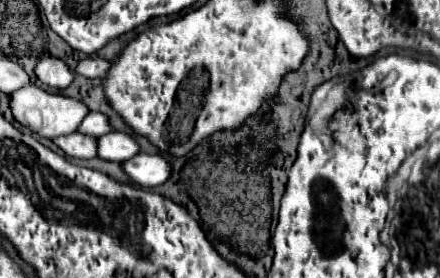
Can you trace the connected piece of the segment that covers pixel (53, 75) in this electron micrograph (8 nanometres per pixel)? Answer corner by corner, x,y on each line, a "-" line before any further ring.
45,57
45,59
41,59
41,61
37,63
37,67
35,67
35,75
37,75
45,85
55,87
55,89
65,89
65,87
69,87
69,85
73,83
73,79
75,79
73,69
71,69
65,61
61,61
61,59
57,59
57,57

